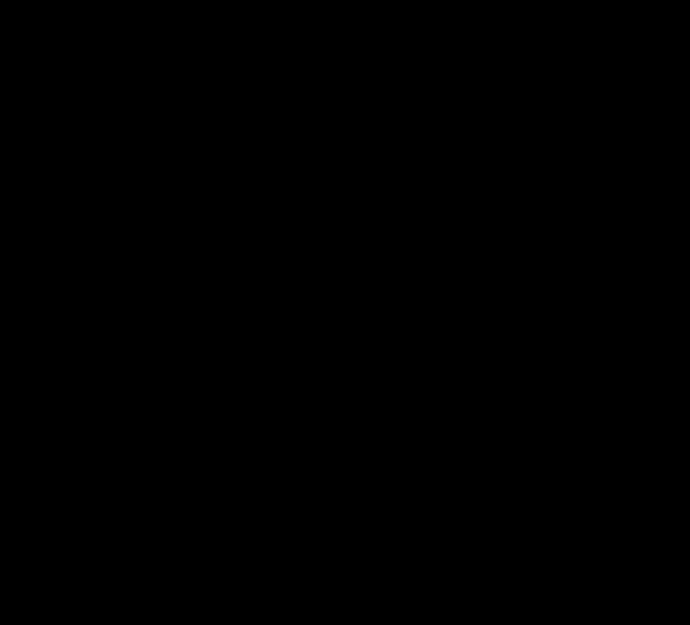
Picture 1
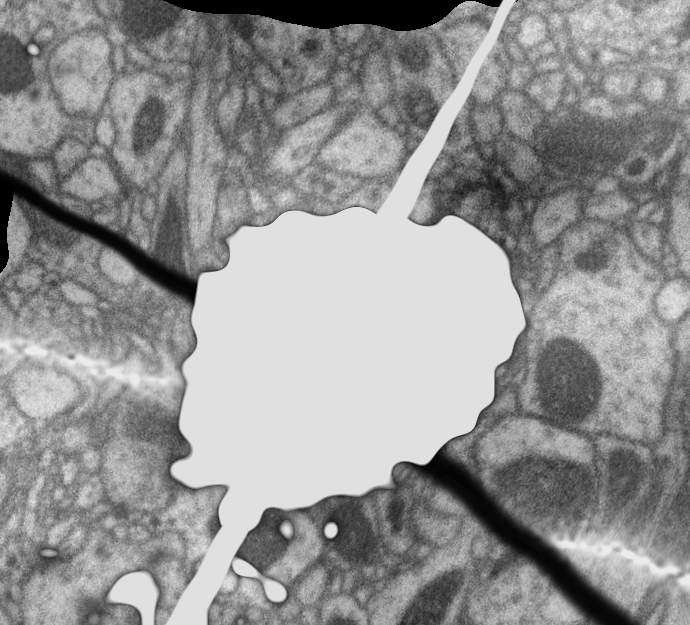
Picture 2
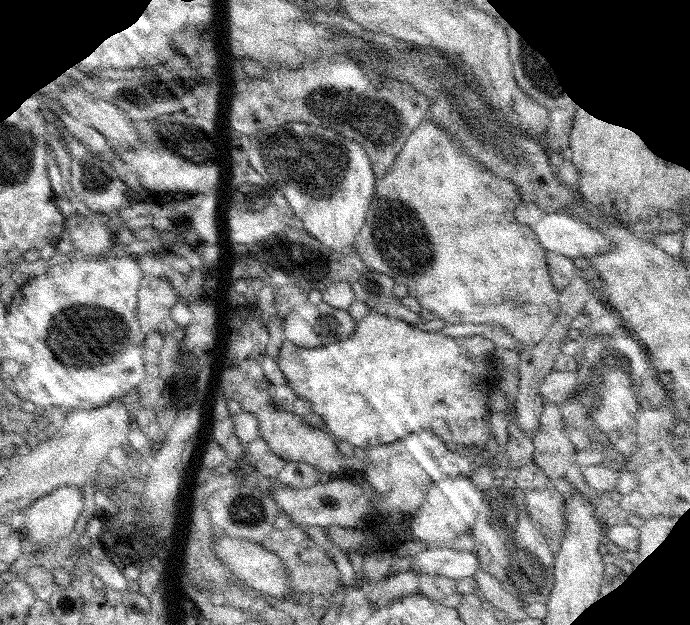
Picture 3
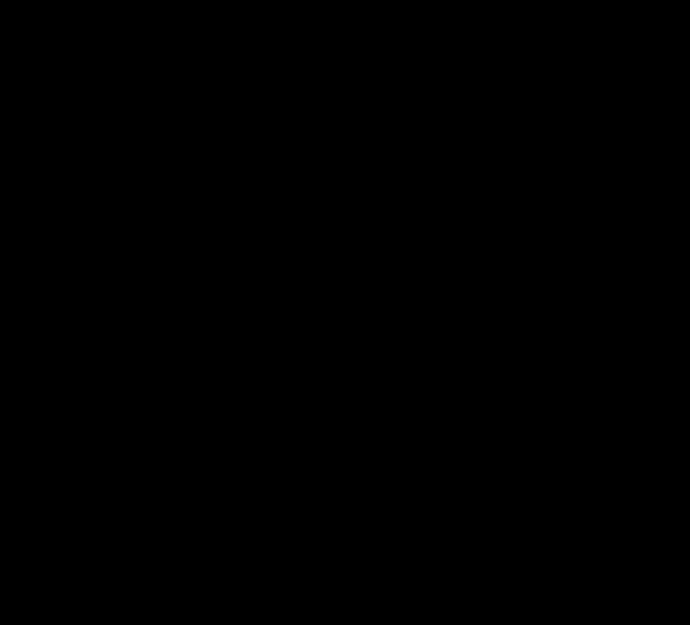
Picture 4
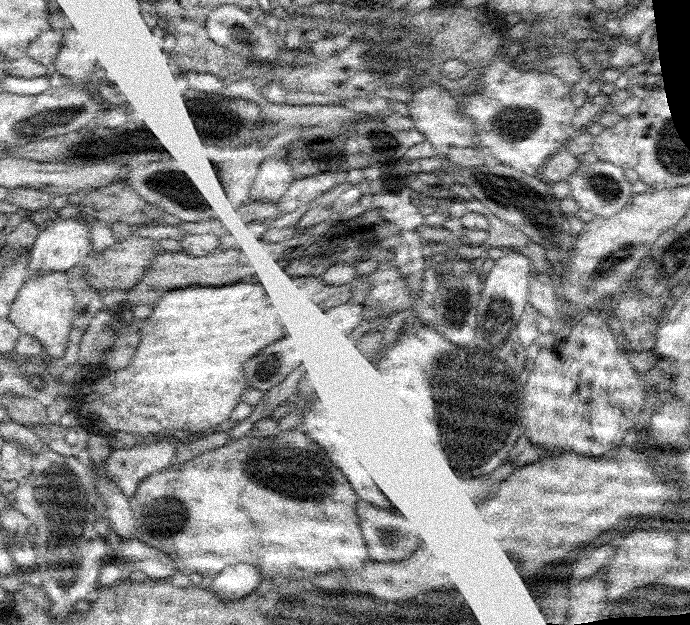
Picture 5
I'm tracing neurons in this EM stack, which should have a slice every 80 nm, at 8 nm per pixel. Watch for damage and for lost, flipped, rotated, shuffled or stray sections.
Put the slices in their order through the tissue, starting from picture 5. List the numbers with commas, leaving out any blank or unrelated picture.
5, 2, 3

